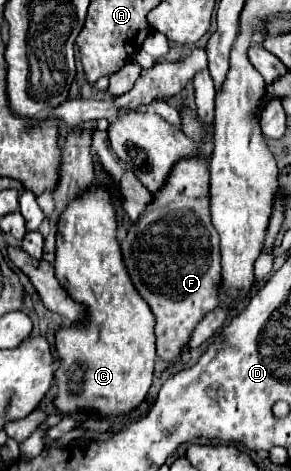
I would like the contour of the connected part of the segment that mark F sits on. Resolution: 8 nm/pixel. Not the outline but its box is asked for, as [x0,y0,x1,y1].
[120,110,220,362]

